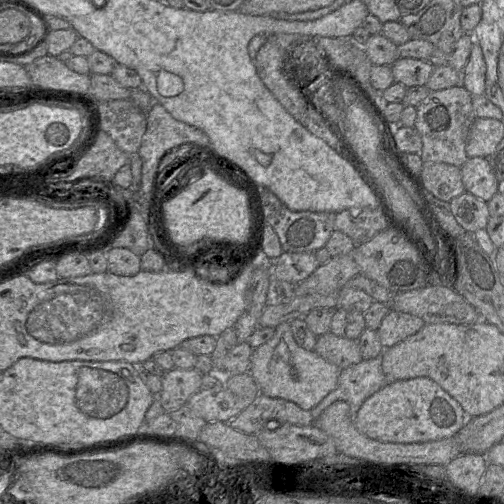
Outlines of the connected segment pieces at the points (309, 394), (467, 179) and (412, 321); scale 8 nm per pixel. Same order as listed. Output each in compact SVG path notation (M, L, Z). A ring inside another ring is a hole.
M282 322L269 341L253 350L249 372L261 394L282 398L304 410L311 410L336 388L341 370L315 351L300 347L293 337L290 322Z
M484 157L468 158L461 166L462 182L465 191L488 202L498 193L498 180Z
M390 309L377 333L383 348L390 348L417 333L425 324L417 316Z

